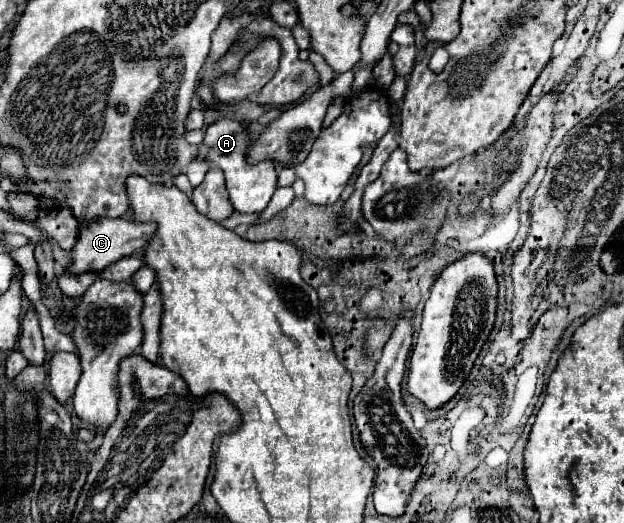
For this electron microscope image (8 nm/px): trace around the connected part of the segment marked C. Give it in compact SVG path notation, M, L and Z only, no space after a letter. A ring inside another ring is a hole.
M105 218L99 222L91 222L81 228L81 234L71 250L73 262L65 268L65 272L69 276L79 276L89 270L103 270L109 264L113 264L133 252L141 252L143 242L151 240L151 232L155 232L153 224L135 224L135 222L123 220L123 218Z

